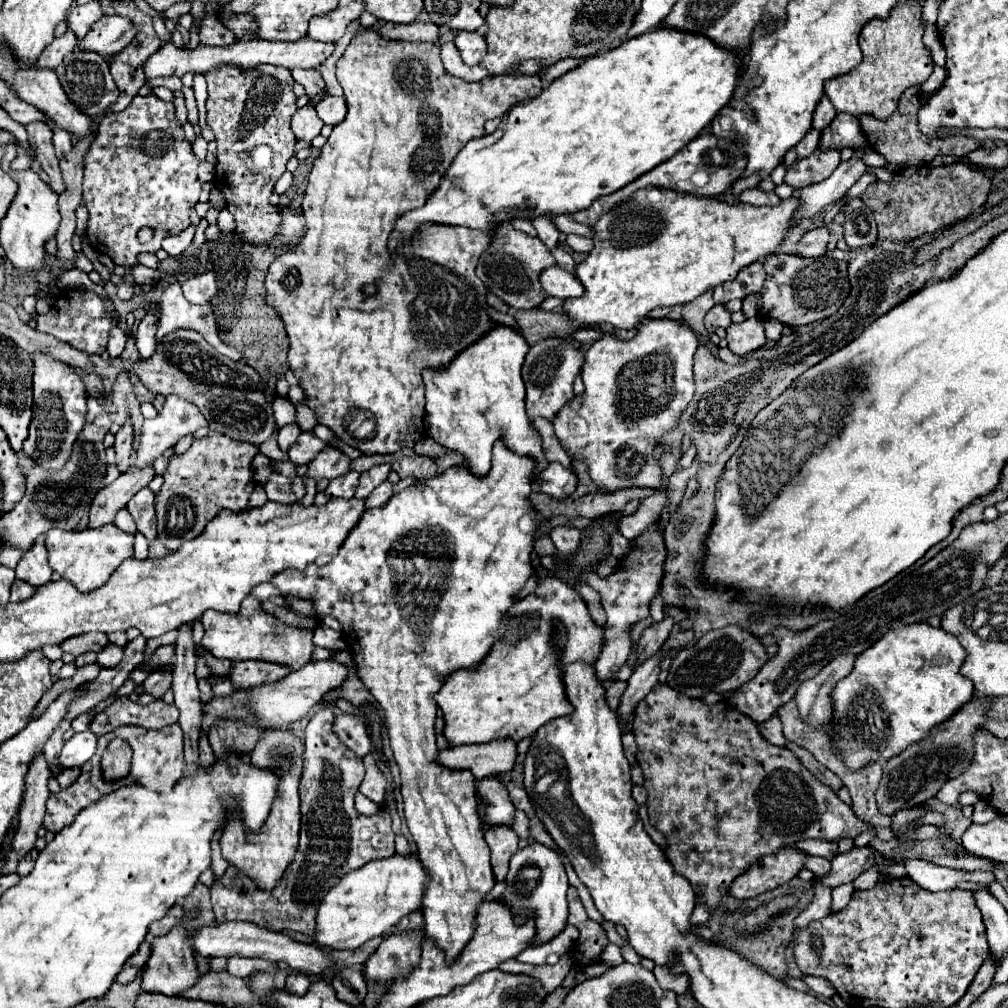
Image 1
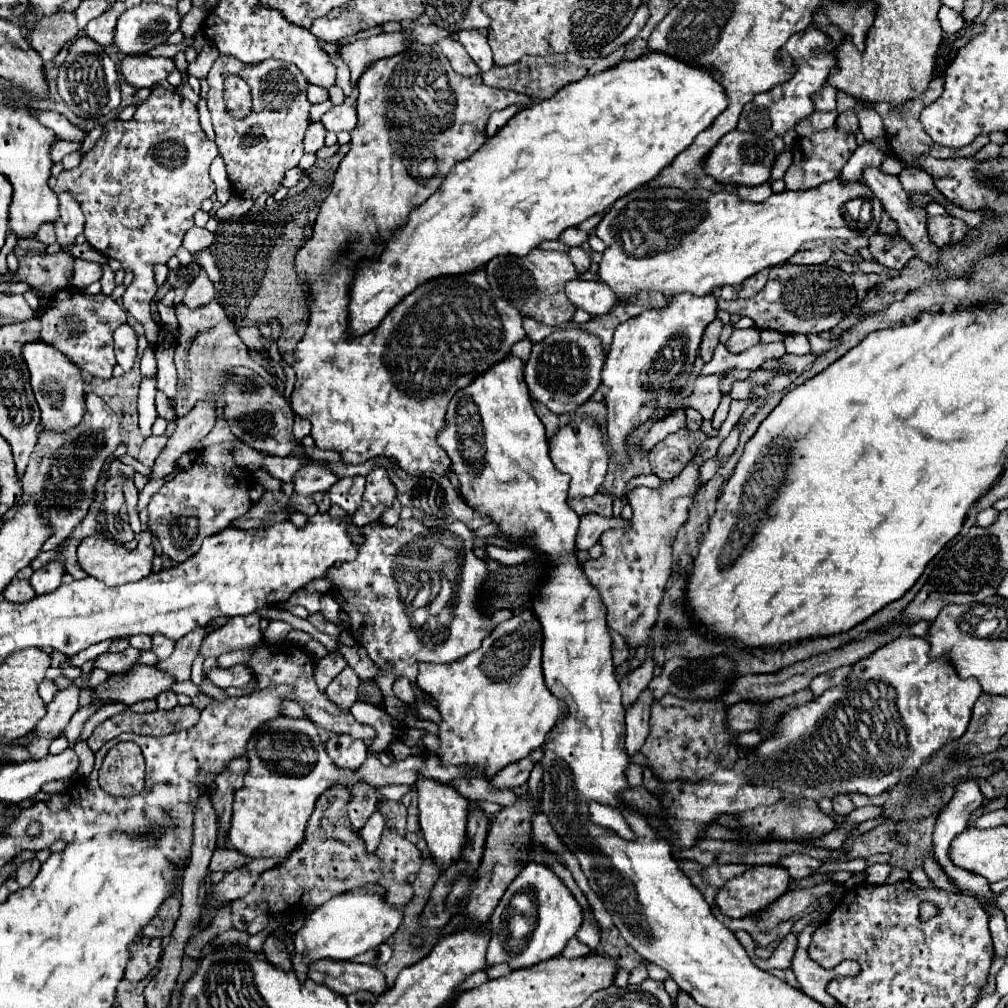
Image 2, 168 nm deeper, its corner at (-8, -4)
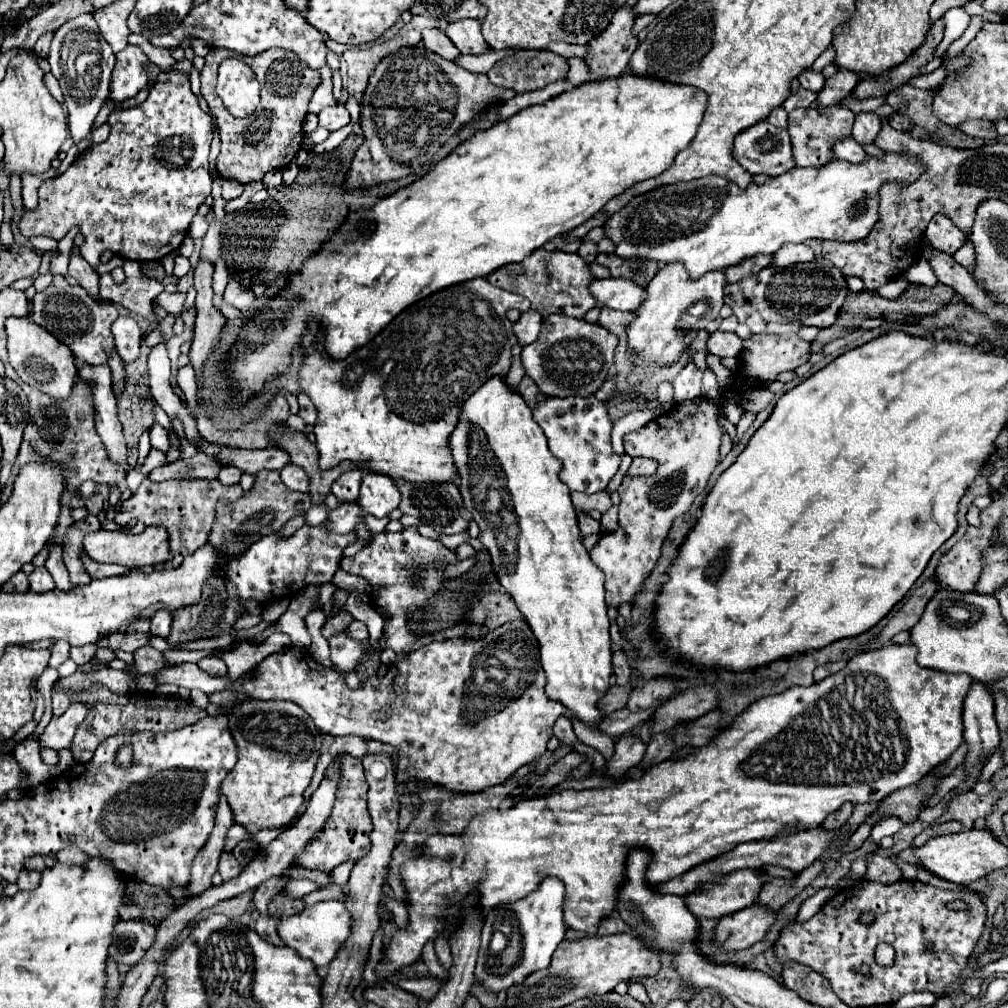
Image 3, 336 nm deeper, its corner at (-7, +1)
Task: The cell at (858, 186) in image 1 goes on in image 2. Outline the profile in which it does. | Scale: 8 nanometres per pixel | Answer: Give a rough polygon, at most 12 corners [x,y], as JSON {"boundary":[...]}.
{"boundary":[[989,142],[974,159],[982,162],[1000,156],[1001,146]]}

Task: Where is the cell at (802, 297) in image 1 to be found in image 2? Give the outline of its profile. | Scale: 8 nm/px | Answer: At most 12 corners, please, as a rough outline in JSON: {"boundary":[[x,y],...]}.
{"boundary":[[838,266],[770,268],[720,310],[756,328],[818,334],[856,304]]}

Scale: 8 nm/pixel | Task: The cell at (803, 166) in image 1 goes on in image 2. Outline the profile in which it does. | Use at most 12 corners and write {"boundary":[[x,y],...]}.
{"boundary":[[838,128],[794,144],[788,190],[840,176],[856,138]]}

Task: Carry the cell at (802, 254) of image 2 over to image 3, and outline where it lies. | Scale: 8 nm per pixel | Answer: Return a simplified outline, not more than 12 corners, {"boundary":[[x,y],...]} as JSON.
{"boundary":[[785,243],[773,255],[773,265],[789,267],[813,261],[809,245]]}

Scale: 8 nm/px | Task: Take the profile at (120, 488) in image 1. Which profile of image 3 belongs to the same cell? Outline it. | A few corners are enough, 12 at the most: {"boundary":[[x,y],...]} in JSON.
{"boundary":[[213,263],[195,267],[197,319],[191,365],[217,347],[225,317],[213,305]]}

